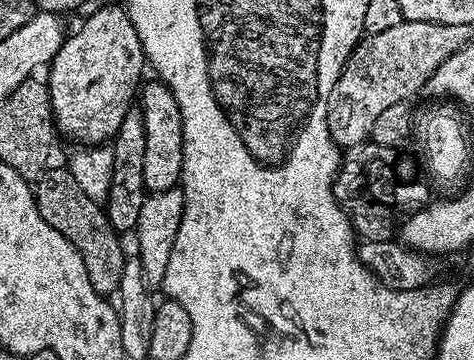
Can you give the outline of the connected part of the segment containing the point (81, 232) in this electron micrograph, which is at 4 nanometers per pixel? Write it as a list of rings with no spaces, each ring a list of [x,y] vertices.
[[[48,168],[43,171],[40,178],[34,183],[35,203],[45,220],[65,240],[69,240],[77,248],[81,260],[85,260],[85,272],[89,272],[89,284],[99,294],[111,296],[118,291],[121,284],[122,270],[125,261],[123,246],[119,243],[120,235],[111,227],[107,218],[106,209],[100,203],[89,200],[77,180],[73,180],[70,169],[55,170]]]

